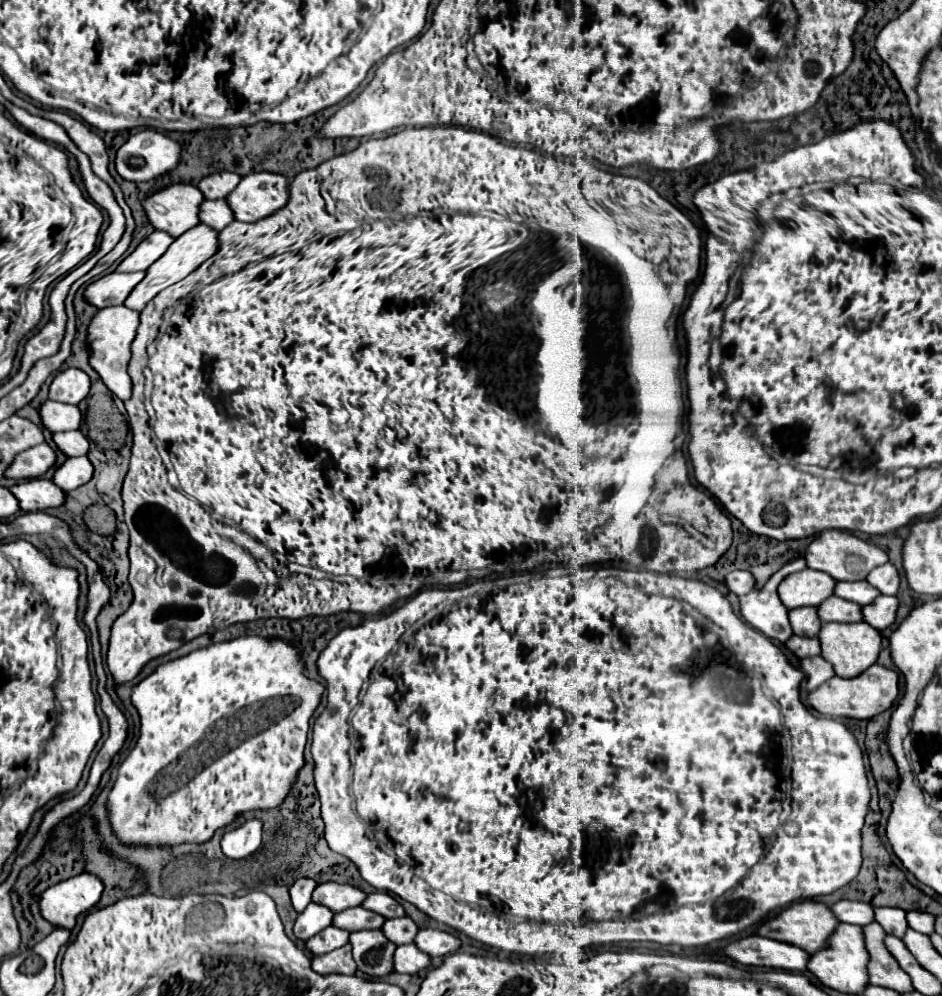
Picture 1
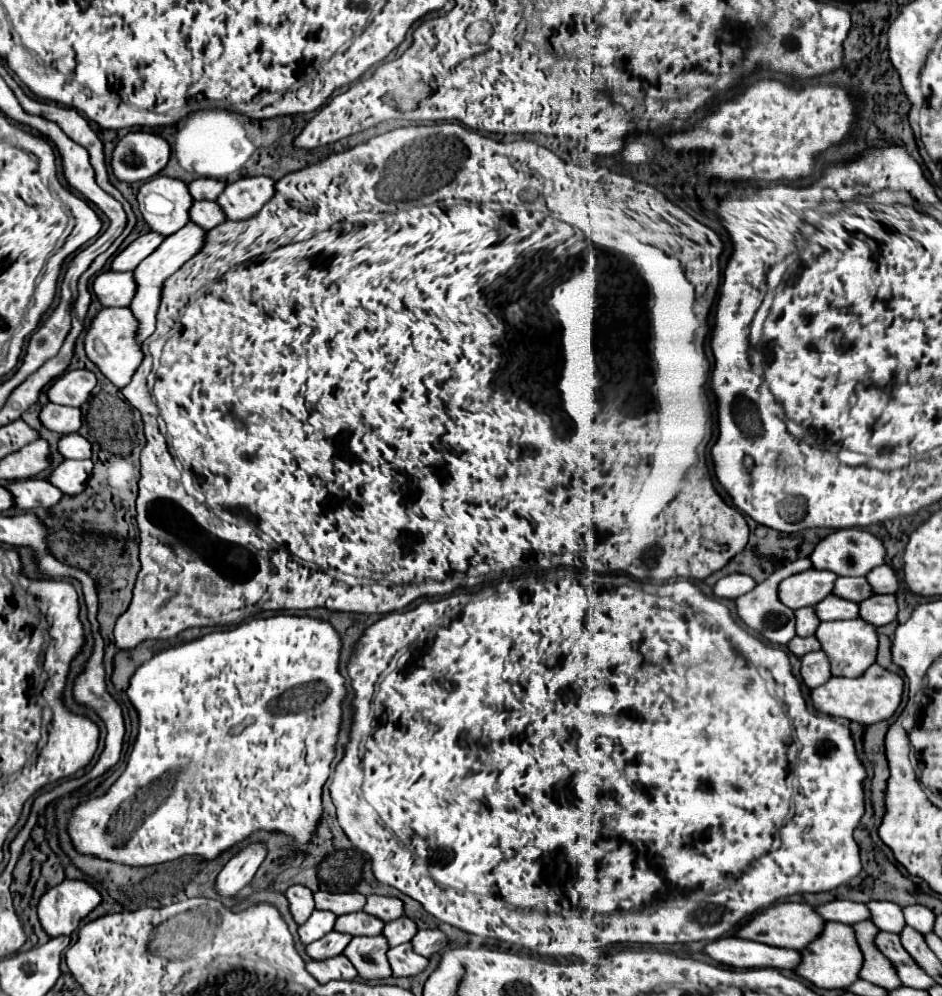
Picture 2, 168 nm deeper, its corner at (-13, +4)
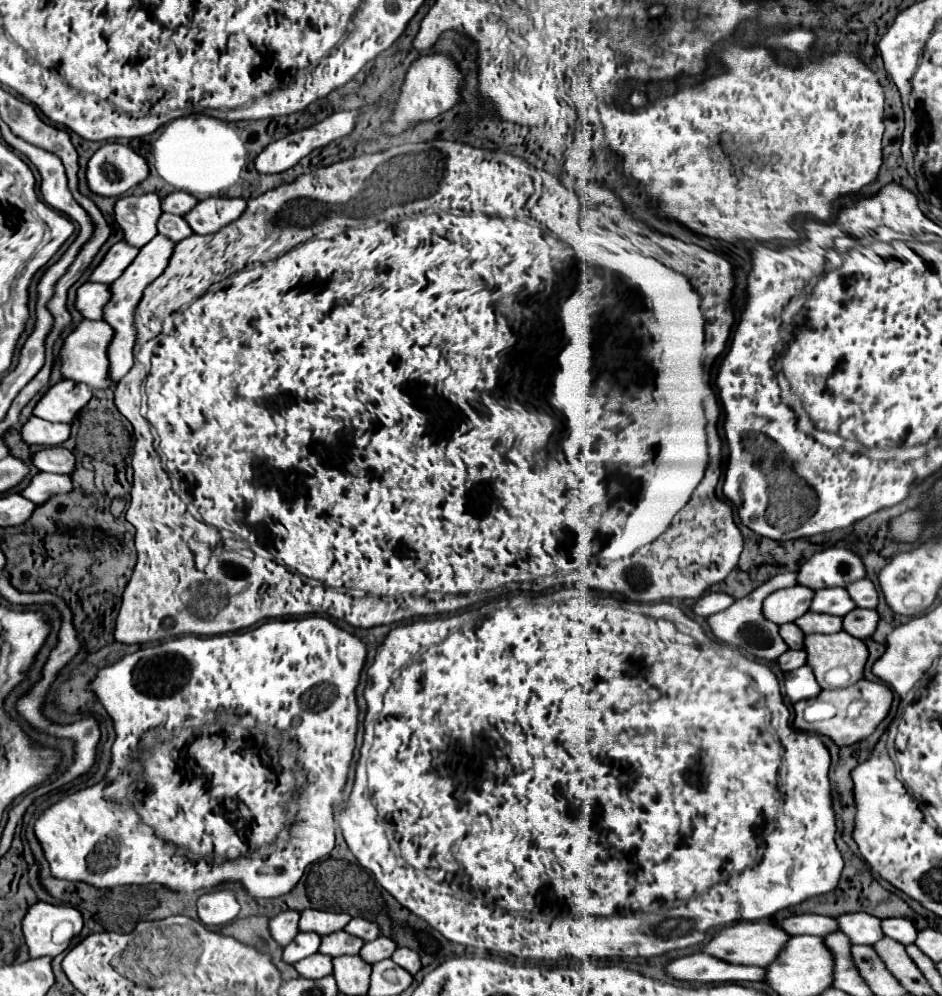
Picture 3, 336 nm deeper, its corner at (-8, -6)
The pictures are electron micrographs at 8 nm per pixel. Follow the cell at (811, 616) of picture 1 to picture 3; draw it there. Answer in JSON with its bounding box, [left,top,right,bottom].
[780,623,804,649]

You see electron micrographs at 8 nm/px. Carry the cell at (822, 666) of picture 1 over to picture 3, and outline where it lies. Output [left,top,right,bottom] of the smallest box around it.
[784,665,822,703]

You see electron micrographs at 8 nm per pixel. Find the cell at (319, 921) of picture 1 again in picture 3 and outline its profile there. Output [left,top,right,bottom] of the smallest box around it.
[282,931,322,965]

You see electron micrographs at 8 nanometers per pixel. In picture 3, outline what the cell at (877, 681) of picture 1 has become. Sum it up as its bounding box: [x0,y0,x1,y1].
[794,679,892,747]

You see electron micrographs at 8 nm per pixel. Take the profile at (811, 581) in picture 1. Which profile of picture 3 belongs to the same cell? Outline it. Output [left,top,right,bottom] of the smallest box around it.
[764,585,814,625]

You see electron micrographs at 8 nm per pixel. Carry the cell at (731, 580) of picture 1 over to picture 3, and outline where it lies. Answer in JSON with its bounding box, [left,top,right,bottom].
[694,593,736,617]

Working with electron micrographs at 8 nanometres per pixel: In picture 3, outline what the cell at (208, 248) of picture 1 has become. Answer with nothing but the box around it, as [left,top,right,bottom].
[104,235,176,379]

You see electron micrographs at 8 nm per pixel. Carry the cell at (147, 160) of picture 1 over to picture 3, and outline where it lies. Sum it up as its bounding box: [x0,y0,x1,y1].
[88,143,150,197]

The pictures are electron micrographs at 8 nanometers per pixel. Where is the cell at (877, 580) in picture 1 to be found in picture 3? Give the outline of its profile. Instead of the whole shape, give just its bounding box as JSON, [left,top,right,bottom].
[848,579,878,609]

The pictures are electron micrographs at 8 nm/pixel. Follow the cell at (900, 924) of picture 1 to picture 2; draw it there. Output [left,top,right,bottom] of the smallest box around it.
[867,901,905,933]

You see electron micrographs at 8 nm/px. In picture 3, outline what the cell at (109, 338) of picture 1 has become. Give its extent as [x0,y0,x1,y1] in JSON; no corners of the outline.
[62,321,118,389]

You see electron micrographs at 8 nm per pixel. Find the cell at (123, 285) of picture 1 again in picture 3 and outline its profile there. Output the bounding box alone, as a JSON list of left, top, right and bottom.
[76,281,110,319]

